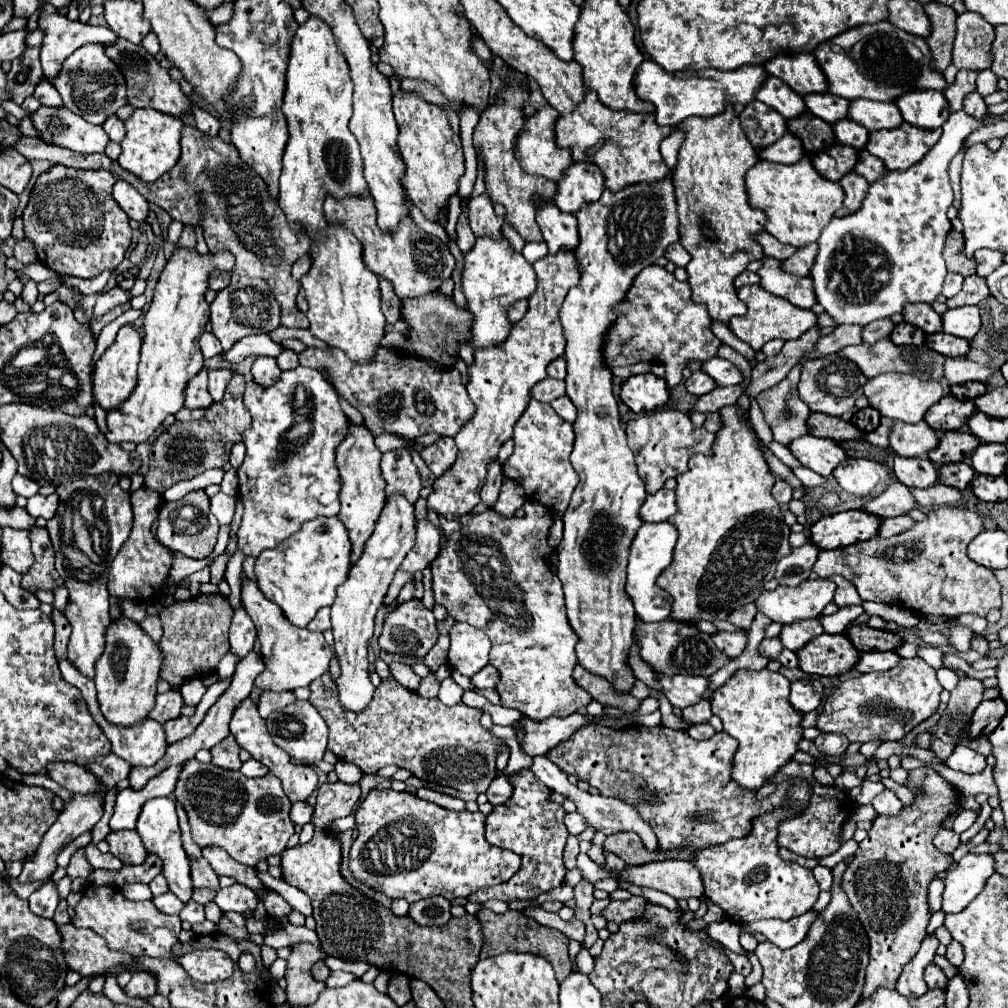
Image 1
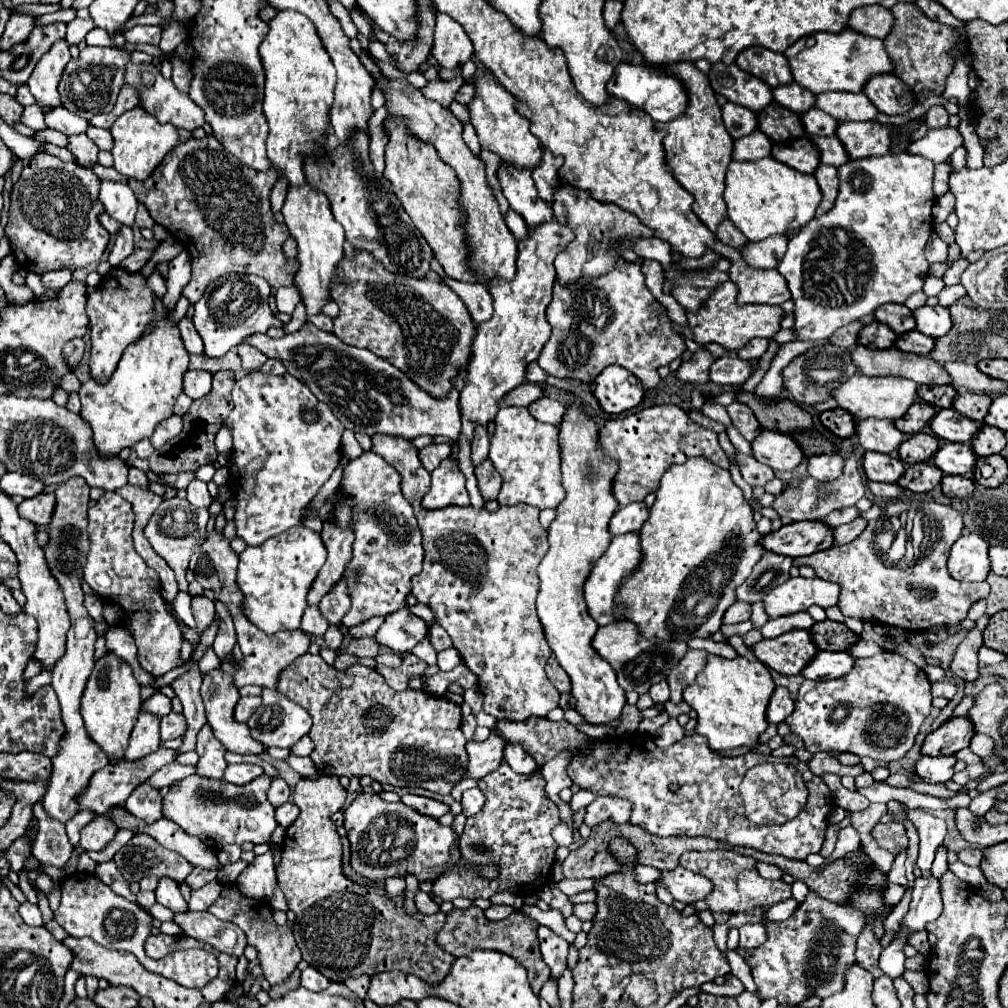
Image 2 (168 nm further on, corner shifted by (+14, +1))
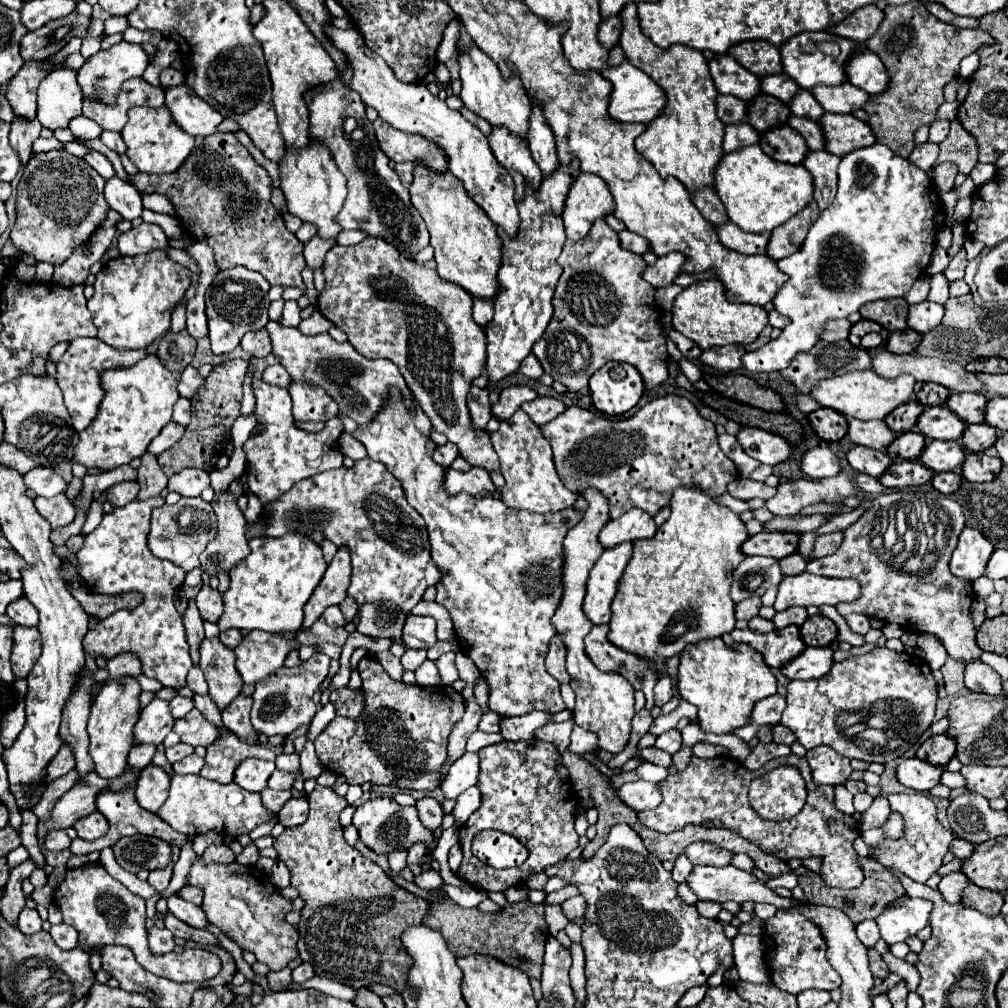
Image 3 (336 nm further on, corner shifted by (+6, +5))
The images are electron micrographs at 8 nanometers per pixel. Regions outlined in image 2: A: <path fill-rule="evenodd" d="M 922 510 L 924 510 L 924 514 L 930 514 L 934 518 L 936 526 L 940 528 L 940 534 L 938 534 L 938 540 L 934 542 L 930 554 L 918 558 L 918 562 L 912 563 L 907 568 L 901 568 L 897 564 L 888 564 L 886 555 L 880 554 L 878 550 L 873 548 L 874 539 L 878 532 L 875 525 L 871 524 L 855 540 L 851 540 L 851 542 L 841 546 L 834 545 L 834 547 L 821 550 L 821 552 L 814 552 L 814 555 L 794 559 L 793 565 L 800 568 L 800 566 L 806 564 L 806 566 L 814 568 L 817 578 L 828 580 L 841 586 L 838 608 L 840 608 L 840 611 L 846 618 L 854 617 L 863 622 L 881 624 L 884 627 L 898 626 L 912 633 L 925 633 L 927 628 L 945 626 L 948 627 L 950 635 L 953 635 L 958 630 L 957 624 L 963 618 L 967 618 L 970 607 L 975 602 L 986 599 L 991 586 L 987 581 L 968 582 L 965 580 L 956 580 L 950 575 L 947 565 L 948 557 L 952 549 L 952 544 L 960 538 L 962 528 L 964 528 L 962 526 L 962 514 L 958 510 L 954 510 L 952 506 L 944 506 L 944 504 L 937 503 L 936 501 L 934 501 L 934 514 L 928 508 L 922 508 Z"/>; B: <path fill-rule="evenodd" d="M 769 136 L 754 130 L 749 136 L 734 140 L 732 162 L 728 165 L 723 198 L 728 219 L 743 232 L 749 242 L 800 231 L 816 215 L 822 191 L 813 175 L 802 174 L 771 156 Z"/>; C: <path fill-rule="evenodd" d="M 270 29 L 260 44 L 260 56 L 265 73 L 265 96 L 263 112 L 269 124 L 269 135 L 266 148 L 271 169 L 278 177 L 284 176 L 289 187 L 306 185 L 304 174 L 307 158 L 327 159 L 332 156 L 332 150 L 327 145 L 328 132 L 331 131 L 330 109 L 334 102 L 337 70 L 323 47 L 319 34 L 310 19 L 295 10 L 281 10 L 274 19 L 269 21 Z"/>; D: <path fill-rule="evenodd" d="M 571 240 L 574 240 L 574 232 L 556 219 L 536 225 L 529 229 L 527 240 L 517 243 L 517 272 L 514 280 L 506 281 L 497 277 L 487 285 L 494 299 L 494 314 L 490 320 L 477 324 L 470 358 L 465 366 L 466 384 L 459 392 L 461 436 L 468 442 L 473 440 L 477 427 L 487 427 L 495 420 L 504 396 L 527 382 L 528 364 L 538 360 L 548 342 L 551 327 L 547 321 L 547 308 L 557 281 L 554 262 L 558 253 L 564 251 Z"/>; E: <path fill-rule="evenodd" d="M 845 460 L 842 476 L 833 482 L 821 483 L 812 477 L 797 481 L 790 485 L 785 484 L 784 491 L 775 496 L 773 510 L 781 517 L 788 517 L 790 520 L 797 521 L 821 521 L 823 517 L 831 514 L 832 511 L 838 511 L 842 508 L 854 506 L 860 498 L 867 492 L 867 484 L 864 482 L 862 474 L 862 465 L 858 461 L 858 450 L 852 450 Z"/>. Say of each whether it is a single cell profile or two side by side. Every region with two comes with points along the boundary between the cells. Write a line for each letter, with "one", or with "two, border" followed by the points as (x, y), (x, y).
A: one
B: two, border (770, 156), (767, 155), (753, 161), (733, 159)
C: one
D: one
E: one

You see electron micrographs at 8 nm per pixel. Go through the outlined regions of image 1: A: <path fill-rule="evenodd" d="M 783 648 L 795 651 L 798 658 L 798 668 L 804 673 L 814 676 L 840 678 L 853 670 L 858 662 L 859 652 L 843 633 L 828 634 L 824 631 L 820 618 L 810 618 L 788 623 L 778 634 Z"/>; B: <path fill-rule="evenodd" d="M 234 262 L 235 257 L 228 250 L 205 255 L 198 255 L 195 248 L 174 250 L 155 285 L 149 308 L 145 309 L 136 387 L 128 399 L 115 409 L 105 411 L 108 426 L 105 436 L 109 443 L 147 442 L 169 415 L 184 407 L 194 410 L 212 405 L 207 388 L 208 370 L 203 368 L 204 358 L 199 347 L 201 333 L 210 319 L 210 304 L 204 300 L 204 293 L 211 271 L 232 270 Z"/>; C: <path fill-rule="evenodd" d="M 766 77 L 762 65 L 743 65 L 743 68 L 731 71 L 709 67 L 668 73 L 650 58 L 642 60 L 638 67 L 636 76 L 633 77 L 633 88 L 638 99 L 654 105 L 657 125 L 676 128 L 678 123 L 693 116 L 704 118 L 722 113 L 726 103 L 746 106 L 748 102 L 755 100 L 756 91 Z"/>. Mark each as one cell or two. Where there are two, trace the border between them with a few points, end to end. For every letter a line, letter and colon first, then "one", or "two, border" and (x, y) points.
A: two, border (824, 632), (818, 636), (813, 636), (795, 652)
B: two, border (202, 367), (184, 389), (183, 404), (185, 406)
C: one

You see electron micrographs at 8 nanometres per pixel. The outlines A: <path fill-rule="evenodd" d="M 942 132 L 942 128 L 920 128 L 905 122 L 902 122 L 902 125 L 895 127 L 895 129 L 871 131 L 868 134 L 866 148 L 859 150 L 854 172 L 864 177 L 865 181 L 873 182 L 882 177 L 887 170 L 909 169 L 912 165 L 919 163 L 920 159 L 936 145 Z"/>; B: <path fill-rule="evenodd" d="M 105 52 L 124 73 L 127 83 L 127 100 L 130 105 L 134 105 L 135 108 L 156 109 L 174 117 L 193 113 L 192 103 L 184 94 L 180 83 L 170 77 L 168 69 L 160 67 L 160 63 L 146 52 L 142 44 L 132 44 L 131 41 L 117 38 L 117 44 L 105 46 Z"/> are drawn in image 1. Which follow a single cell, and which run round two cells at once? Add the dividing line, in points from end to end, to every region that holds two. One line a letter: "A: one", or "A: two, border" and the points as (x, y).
A: two, border (865, 148), (877, 156), (887, 169)
B: one

